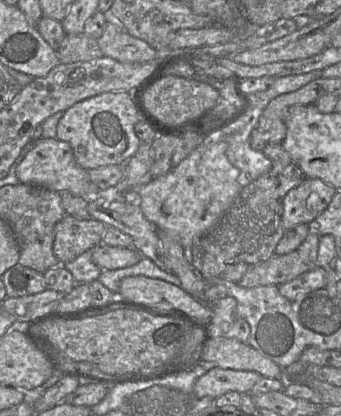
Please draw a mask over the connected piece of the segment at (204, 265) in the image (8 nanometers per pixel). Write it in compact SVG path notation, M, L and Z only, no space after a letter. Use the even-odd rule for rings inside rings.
M267 144L262 150L272 162L269 172L243 187L219 222L193 243L192 265L205 279L221 276L231 265L256 265L267 261L285 230L282 224L283 199L293 188L300 186L307 176L281 144Z

